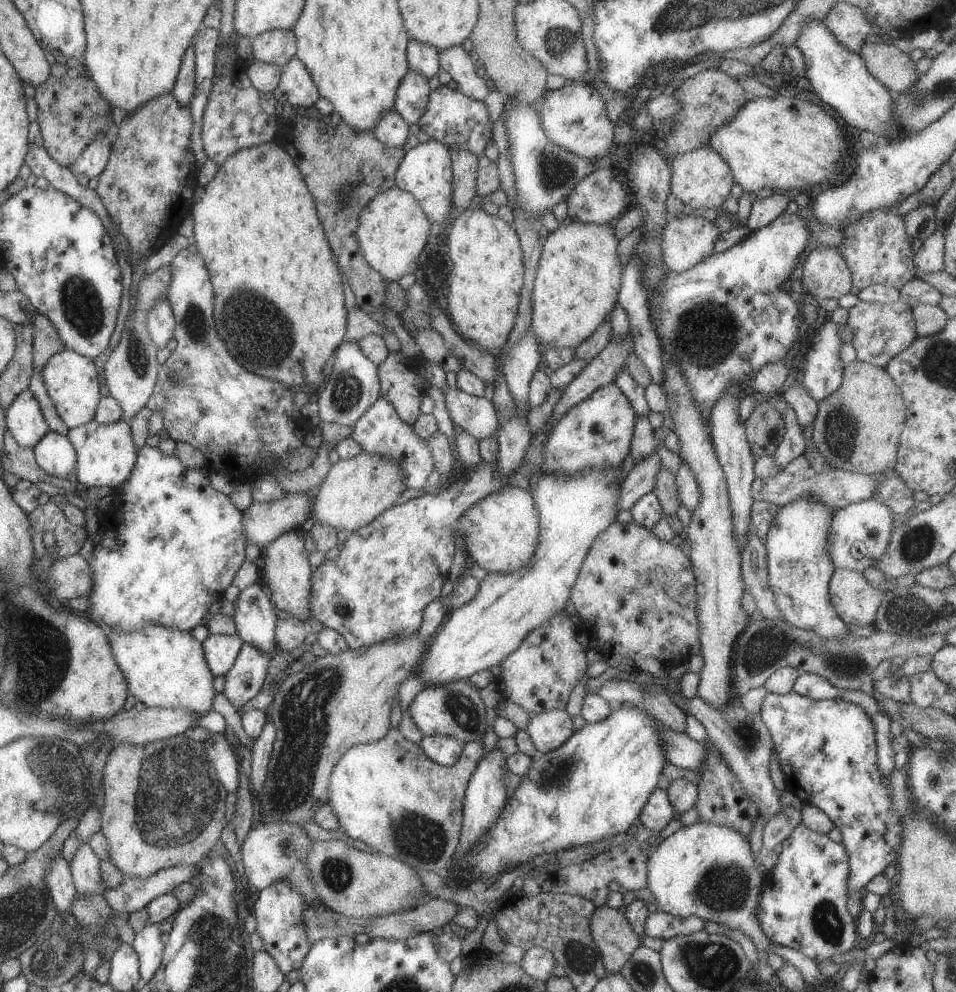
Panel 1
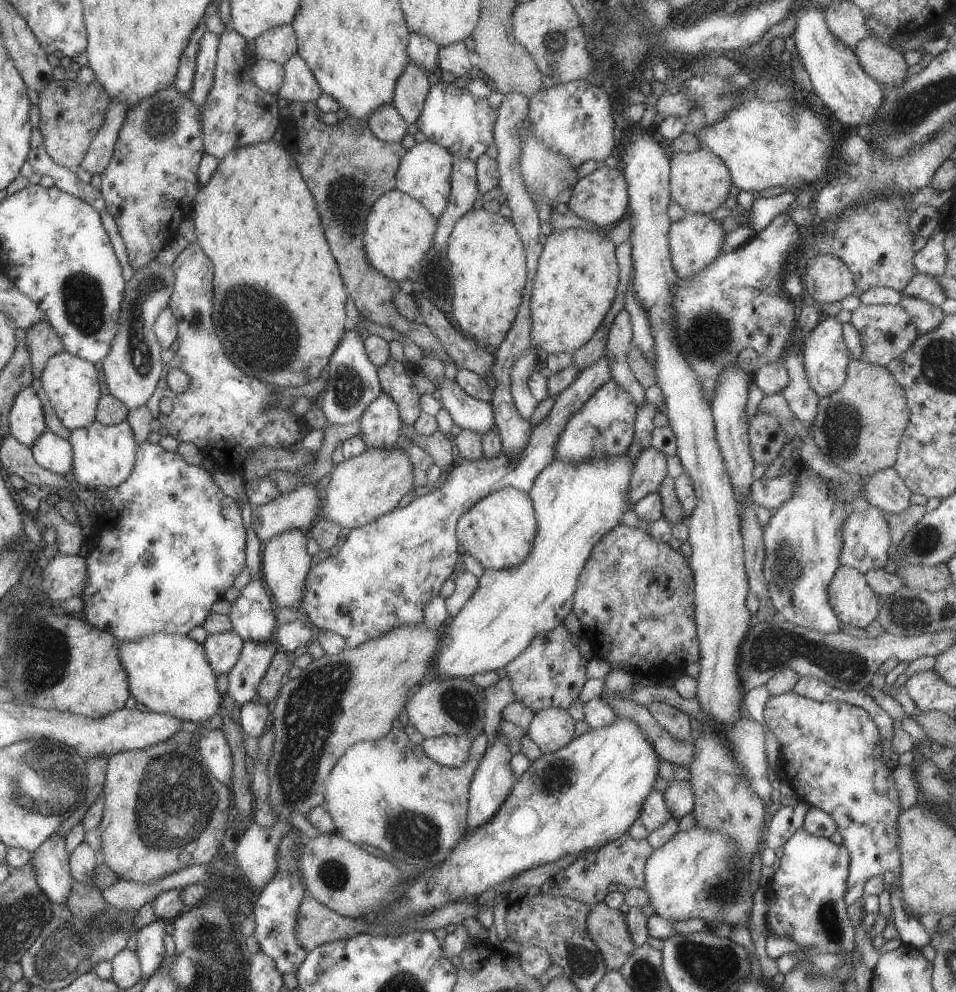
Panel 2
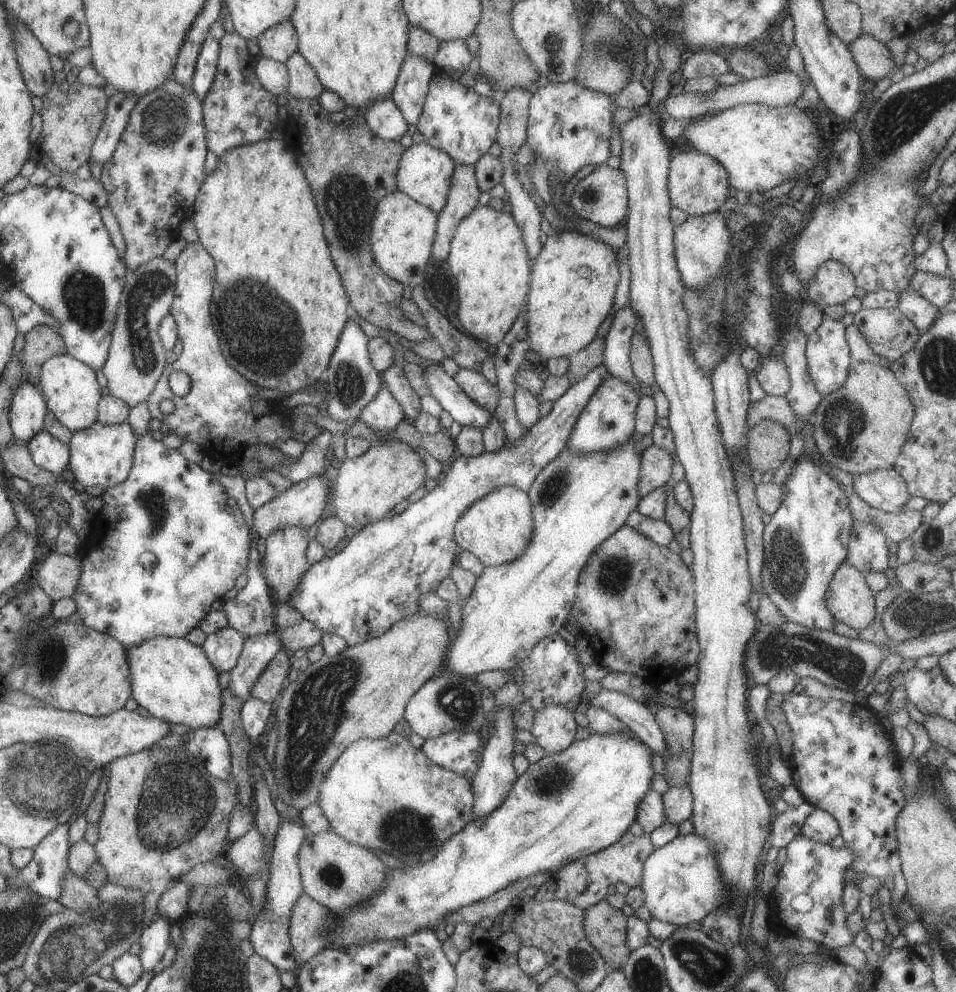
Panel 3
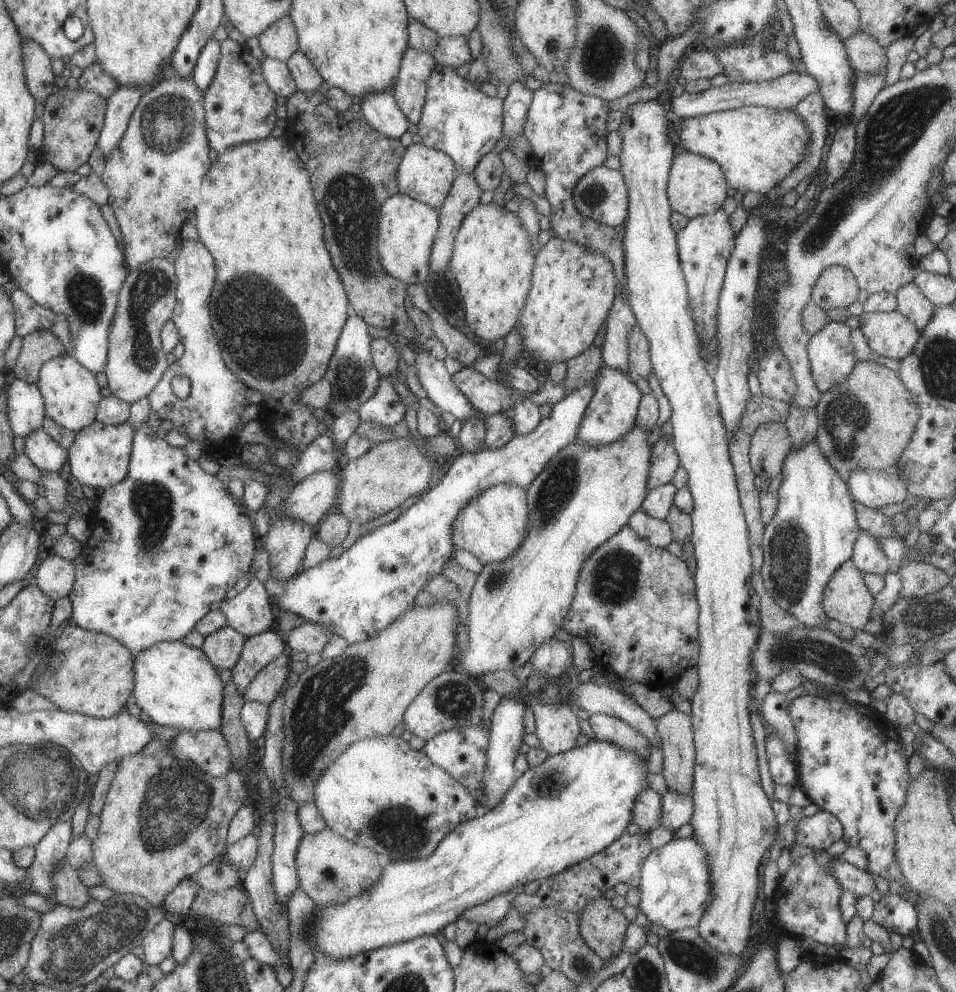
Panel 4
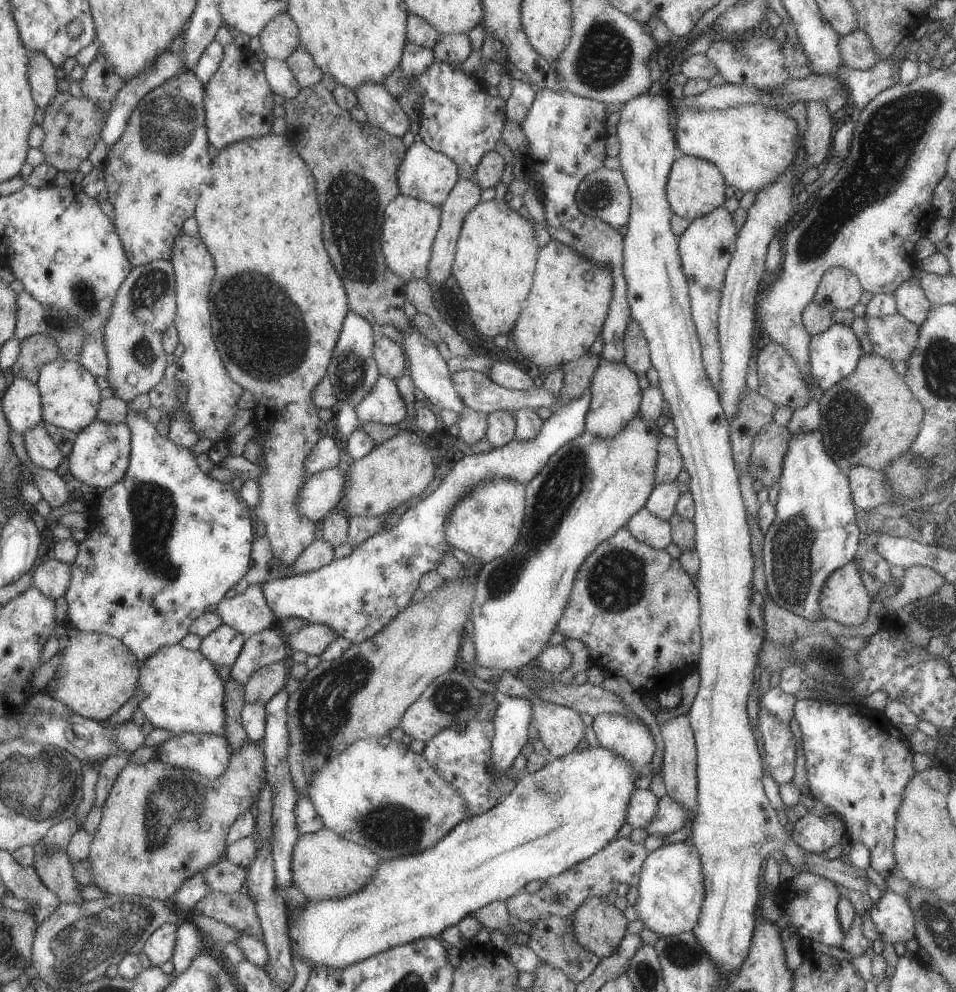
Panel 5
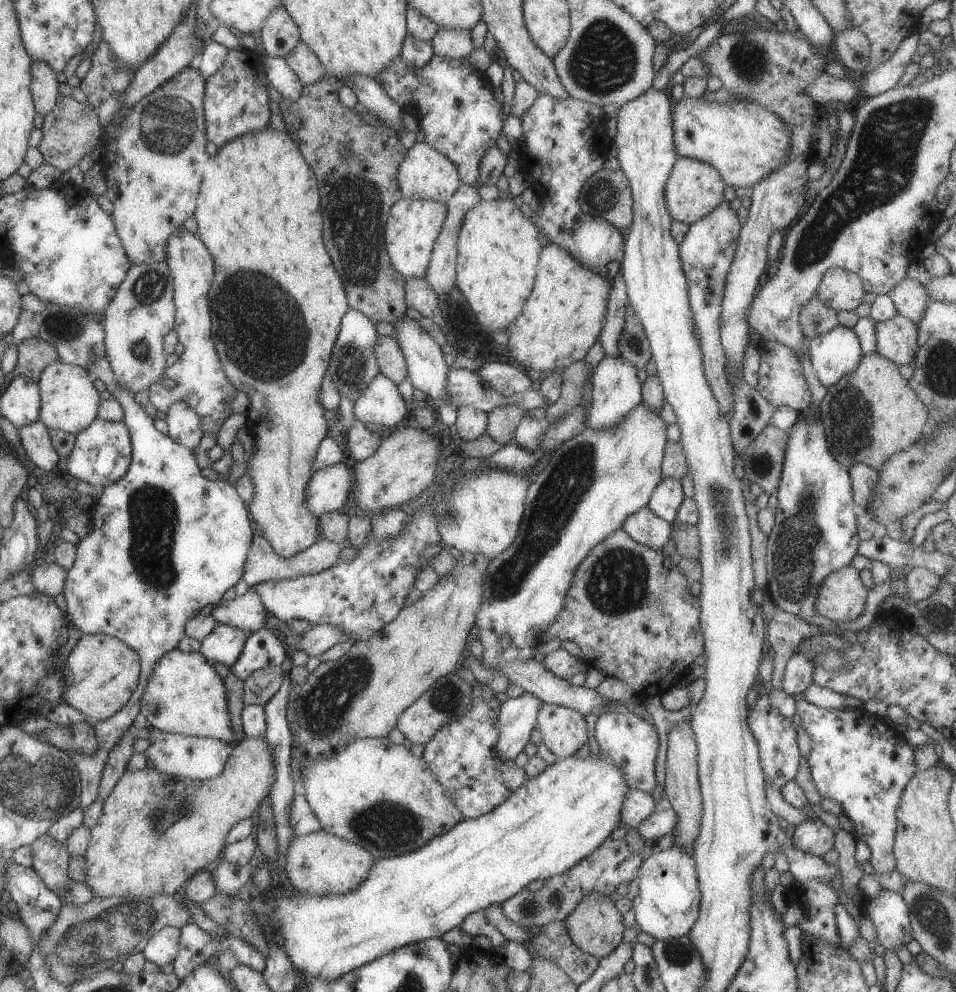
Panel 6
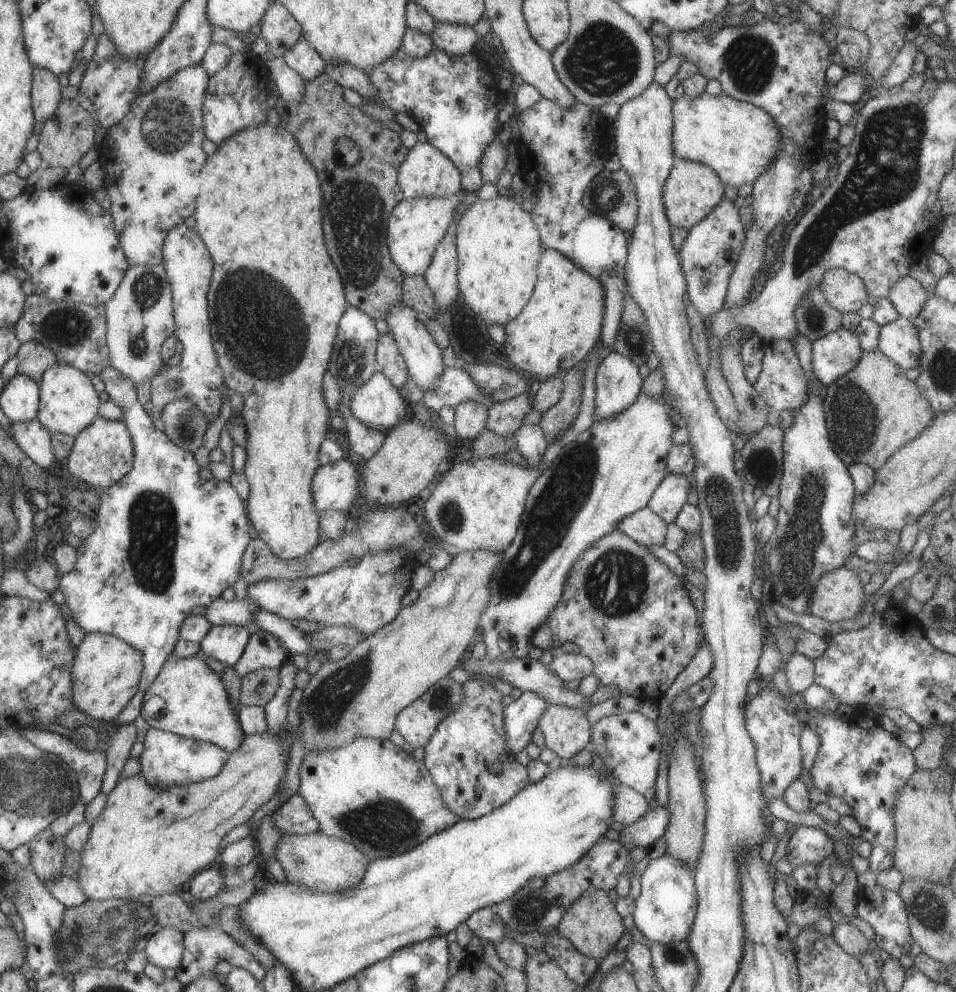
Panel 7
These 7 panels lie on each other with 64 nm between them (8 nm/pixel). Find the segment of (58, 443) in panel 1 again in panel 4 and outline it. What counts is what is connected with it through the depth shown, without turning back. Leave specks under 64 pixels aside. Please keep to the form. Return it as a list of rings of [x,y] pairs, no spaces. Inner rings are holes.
[[[42,427],[32,430],[24,438],[23,453],[40,471],[51,472],[59,472],[68,455]]]

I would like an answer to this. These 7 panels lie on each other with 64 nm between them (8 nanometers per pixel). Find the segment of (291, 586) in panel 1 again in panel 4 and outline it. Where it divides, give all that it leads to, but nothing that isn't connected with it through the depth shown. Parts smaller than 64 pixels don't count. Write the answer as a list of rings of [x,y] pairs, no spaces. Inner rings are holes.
[[[269,135],[267,138],[262,138],[258,141],[243,142],[243,144],[227,147],[221,154],[218,154],[216,159],[210,163],[207,172],[203,175],[200,184],[200,200],[193,207],[192,212],[194,213],[196,220],[198,239],[205,245],[205,248],[209,251],[209,254],[211,254],[214,260],[215,282],[211,287],[211,294],[209,295],[210,323],[221,353],[221,358],[223,359],[227,370],[230,370],[239,382],[242,382],[246,388],[253,388],[253,390],[260,392],[266,402],[269,402],[269,407],[274,408],[273,412],[275,412],[277,416],[271,416],[271,420],[261,420],[261,414],[258,414],[256,420],[260,423],[261,428],[267,436],[273,440],[280,440],[282,444],[285,444],[285,446],[281,445],[277,446],[275,449],[267,449],[265,451],[265,454],[268,455],[269,464],[284,471],[284,473],[277,473],[277,470],[273,470],[273,474],[270,474],[271,484],[266,485],[268,490],[265,495],[266,501],[263,502],[261,508],[270,518],[268,531],[264,534],[263,548],[268,554],[272,572],[271,579],[282,581],[283,579],[292,577],[301,570],[301,561],[304,550],[306,549],[307,544],[309,544],[309,541],[313,538],[311,527],[305,521],[298,521],[283,512],[282,504],[291,492],[291,487],[295,484],[288,471],[295,466],[301,453],[309,446],[310,442],[313,442],[318,436],[325,435],[328,432],[326,422],[315,419],[313,413],[311,413],[313,409],[298,401],[299,394],[301,394],[301,390],[305,390],[307,386],[310,387],[313,383],[316,383],[319,379],[323,378],[325,371],[327,370],[329,359],[333,354],[340,330],[347,318],[348,298],[346,297],[341,279],[339,278],[337,271],[333,268],[331,257],[327,250],[325,250],[323,238],[321,238],[323,226],[321,226],[321,217],[317,210],[309,173],[304,167],[303,162],[299,160],[297,153],[293,151],[293,148],[291,148],[282,137],[274,138]]]

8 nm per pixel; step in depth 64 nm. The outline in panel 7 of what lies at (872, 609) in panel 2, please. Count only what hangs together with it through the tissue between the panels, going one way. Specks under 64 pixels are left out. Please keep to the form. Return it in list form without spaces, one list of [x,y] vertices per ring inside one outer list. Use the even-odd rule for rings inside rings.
[[[839,567],[815,582],[807,610],[826,622],[847,621],[855,619],[866,600],[856,573]]]

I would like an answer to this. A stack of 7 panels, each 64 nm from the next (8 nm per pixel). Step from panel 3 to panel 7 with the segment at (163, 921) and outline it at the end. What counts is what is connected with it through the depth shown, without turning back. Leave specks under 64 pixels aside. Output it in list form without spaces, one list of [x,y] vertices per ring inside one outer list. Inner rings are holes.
[[[164,927],[147,940],[143,952],[146,960],[162,970],[167,968],[177,969],[181,952],[183,935],[172,927]]]

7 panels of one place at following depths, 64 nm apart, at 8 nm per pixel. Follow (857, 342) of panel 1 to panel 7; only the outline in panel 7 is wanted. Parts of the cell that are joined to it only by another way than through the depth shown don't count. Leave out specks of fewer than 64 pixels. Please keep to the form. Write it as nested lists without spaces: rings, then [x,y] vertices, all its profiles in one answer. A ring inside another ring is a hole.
[[[898,317],[879,326],[877,350],[903,371],[919,367],[918,335],[909,319]]]

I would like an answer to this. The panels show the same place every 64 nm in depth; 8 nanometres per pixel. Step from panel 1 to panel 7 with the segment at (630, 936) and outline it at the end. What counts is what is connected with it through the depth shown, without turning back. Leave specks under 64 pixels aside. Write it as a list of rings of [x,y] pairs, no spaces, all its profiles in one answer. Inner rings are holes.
[[[588,887],[565,910],[563,918],[561,918],[559,925],[554,930],[557,930],[563,938],[567,938],[580,954],[598,962],[614,950],[625,928],[622,924],[621,916],[616,914],[614,903],[609,900],[608,894],[603,890]]]

